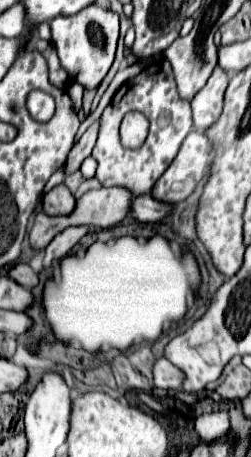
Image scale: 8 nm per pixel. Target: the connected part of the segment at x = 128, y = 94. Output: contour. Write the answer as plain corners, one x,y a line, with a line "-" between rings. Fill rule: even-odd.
160,57
160,59
152,61
150,65
146,65
134,79
128,79
114,93
110,105
104,109
100,135
98,135
96,147
92,151
92,157
98,161
96,179
102,183
102,187
126,187
132,195
150,193
156,179
174,161
184,137
190,131
192,131
190,103
178,95
172,67
170,67
168,59
-
130,111
138,111
138,113
146,115
150,121
148,139
144,141
144,145
140,149
124,149
120,143
118,127
122,123
122,117

